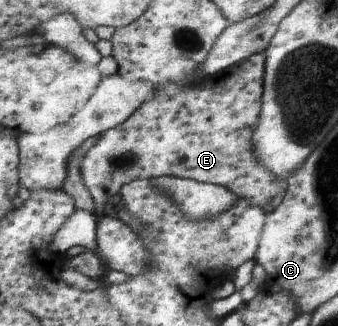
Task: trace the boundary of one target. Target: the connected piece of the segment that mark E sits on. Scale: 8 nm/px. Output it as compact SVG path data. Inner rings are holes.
M265 51L256 52L236 65L232 65L216 76L196 79L192 86L166 99L152 98L145 101L119 126L98 136L96 143L79 161L82 181L94 200L96 215L104 215L103 205L114 199L130 181L155 180L174 176L206 182L225 187L240 200L259 207L265 215L274 211L287 190L286 180L275 180L275 175L254 155L253 133L259 124L263 81L265 74Z

